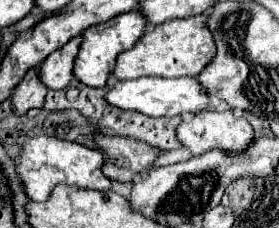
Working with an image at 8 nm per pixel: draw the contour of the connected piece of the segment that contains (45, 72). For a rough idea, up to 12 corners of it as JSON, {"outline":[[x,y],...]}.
{"outline":[[81,36],[47,56],[37,70],[49,90],[67,88]]}

